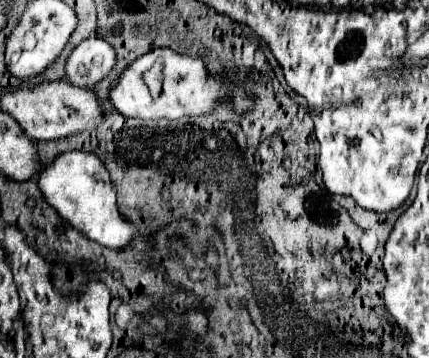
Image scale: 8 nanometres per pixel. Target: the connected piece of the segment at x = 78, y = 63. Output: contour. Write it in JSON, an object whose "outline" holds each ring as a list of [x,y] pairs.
{"outline":[[[90,37],[82,41],[78,47],[74,47],[72,55],[68,57],[66,63],[66,79],[76,85],[96,85],[116,65],[116,49],[100,39],[100,37]]]}

